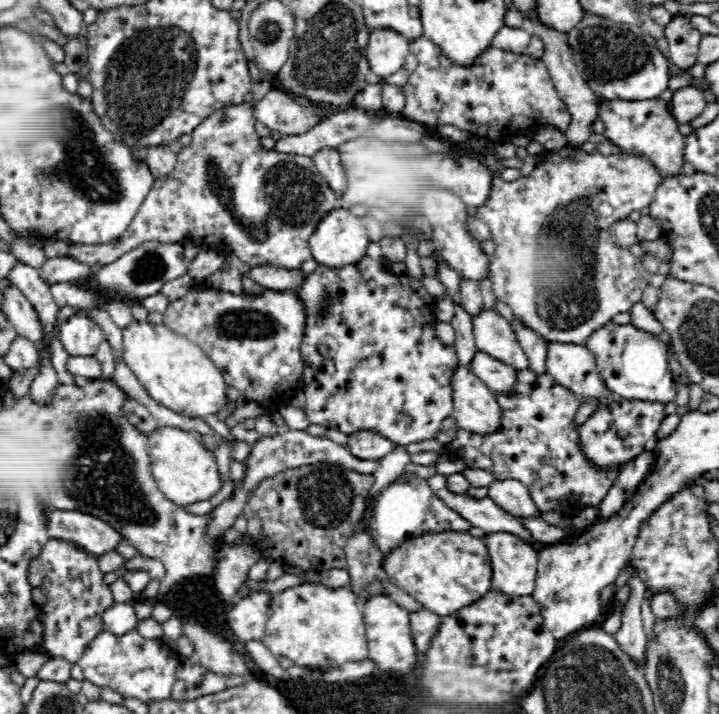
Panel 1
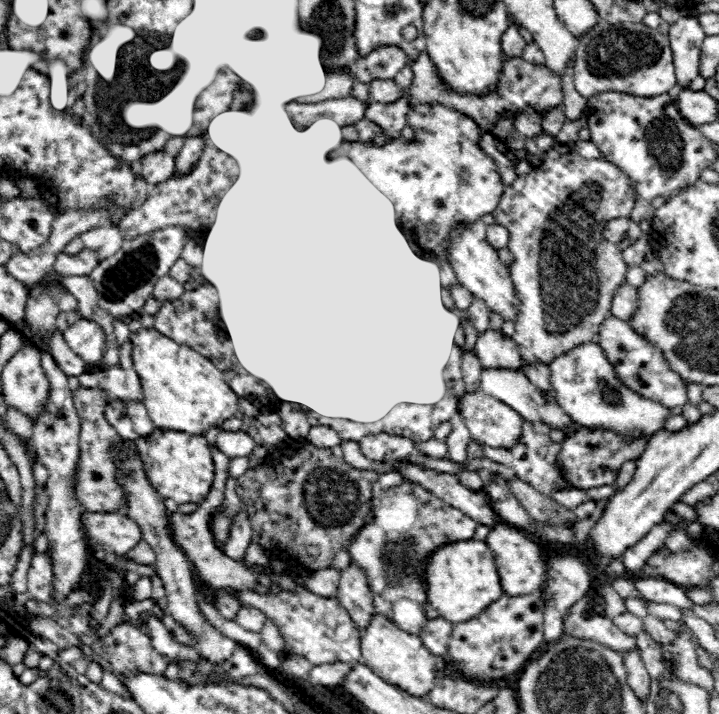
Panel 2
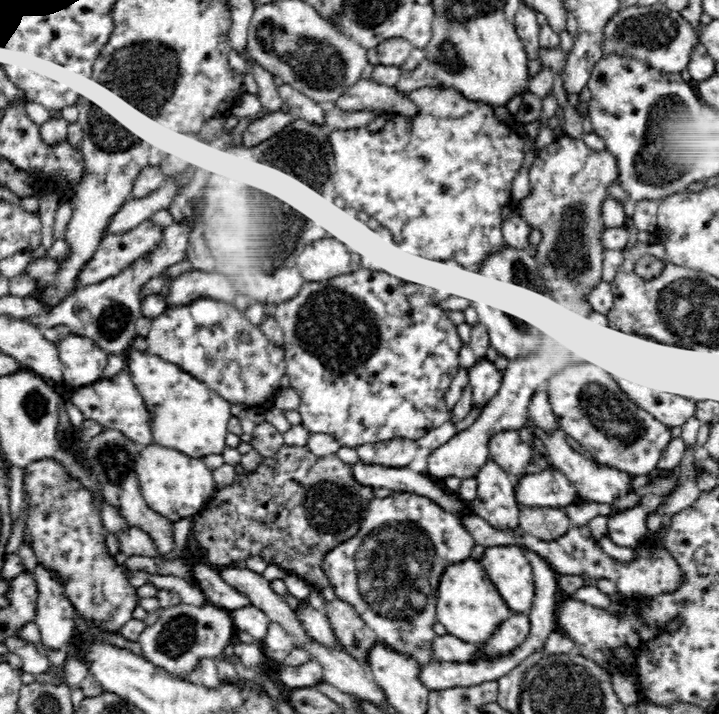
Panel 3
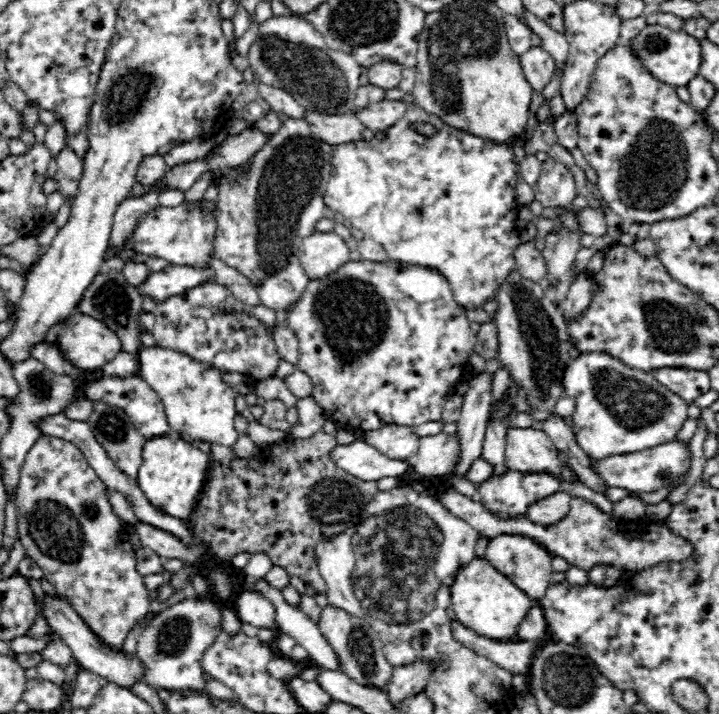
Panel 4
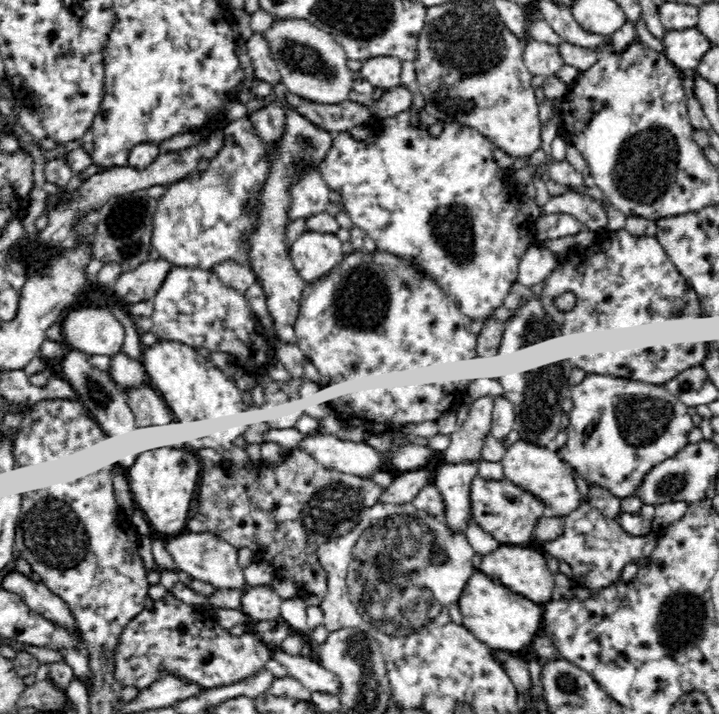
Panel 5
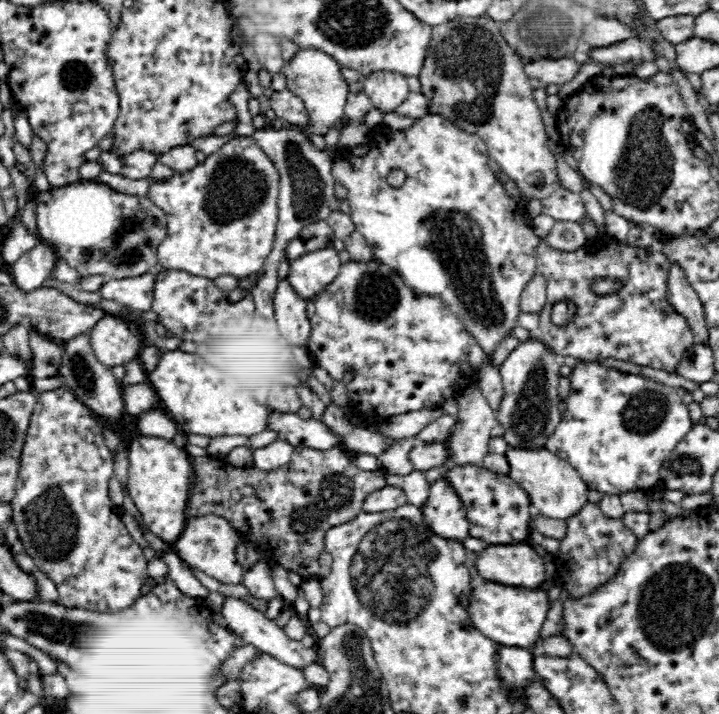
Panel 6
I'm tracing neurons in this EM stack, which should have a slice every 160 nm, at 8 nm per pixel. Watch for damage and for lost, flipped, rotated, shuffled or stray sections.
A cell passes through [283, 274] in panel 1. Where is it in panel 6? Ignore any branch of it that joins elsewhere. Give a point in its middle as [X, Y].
[138, 294]

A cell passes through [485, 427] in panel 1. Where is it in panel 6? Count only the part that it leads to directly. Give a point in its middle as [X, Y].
[554, 486]

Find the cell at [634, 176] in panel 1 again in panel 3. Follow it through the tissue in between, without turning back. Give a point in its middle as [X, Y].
[569, 182]

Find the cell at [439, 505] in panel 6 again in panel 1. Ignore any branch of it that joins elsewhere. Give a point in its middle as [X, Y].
[495, 336]

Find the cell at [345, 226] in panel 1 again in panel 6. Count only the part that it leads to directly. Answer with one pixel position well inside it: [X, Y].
[309, 274]

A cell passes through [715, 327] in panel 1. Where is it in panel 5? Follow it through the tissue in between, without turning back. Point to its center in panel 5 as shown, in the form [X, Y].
[632, 302]

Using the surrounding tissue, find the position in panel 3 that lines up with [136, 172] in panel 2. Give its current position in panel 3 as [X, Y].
[131, 184]

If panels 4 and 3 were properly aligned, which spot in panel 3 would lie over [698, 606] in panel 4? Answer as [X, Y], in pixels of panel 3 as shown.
[692, 621]

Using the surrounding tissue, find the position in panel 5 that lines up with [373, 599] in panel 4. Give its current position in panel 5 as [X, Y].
[375, 606]

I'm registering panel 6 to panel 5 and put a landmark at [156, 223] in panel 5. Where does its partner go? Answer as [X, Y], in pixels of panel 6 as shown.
[158, 232]

